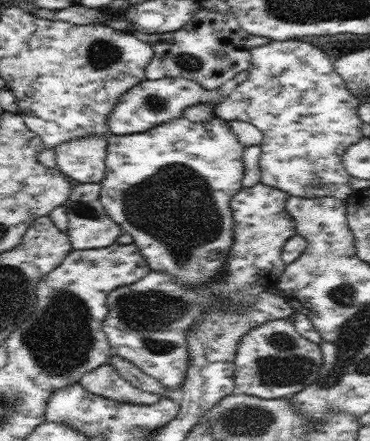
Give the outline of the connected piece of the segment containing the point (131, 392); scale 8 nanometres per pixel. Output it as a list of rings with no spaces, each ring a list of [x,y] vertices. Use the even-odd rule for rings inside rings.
[[[109,363],[100,365],[92,373],[86,373],[79,383],[83,390],[112,399],[114,402],[154,405],[161,399],[156,393],[141,391],[127,383]]]

